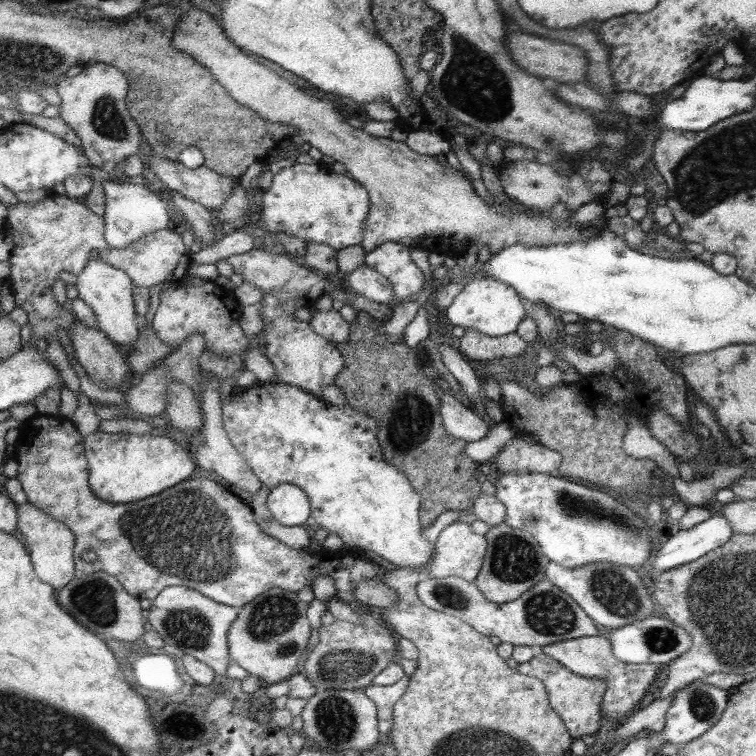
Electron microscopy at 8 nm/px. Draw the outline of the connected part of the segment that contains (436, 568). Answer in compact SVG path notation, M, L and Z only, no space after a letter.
M458 520L444 527L438 540L434 543L432 557L428 559L426 568L424 568L429 578L442 580L442 578L456 577L472 583L476 580L484 562L487 542L482 535L475 534L471 529L470 524Z

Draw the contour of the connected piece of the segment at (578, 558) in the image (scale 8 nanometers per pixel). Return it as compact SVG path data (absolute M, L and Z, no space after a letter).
M502 473L496 485L496 498L506 506L504 523L516 530L526 530L534 536L549 561L562 567L574 568L596 561L614 562L638 569L648 566L654 552L648 554L648 530L642 520L624 504L616 502L600 490L568 481L557 473Z

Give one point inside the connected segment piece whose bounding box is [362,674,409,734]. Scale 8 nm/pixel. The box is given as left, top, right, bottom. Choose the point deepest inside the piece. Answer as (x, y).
(385, 696)

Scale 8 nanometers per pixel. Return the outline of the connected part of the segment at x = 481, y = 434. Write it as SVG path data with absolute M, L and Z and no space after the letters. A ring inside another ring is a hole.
M451 392L441 395L440 416L448 434L465 441L486 438L488 430L495 428L492 421L480 418L467 404Z

